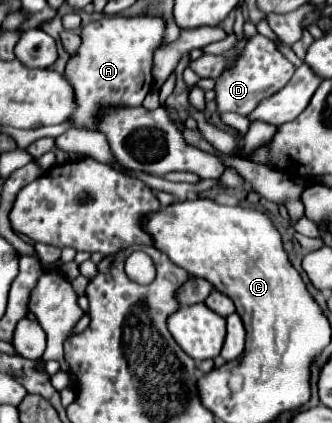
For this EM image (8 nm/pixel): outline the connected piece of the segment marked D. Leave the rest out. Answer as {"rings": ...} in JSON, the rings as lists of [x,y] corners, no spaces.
{"rings":[[[255,34],[253,38],[247,40],[247,46],[241,58],[237,60],[235,68],[225,70],[217,80],[215,92],[217,92],[219,112],[237,112],[237,114],[249,116],[259,106],[261,100],[279,92],[291,80],[293,72],[295,72],[295,66],[277,50],[275,44],[269,38]]]}

